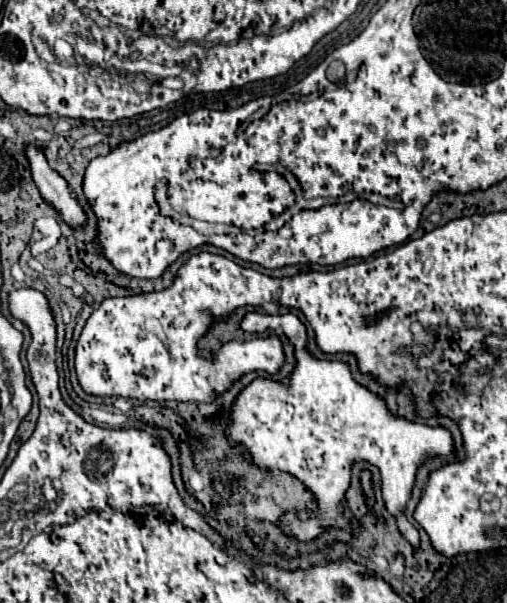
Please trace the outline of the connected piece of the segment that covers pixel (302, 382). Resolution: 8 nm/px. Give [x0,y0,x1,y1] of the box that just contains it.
[211,312,455,550]

